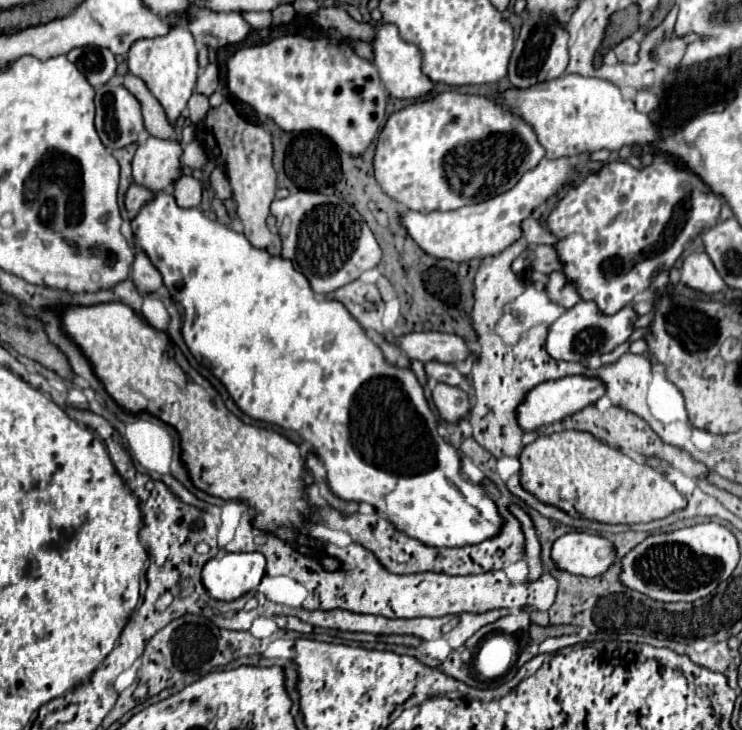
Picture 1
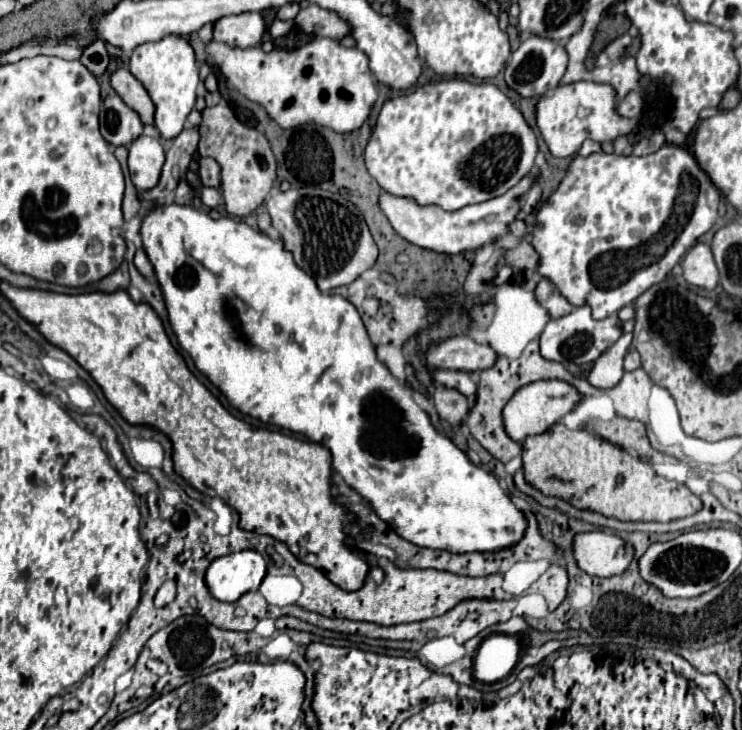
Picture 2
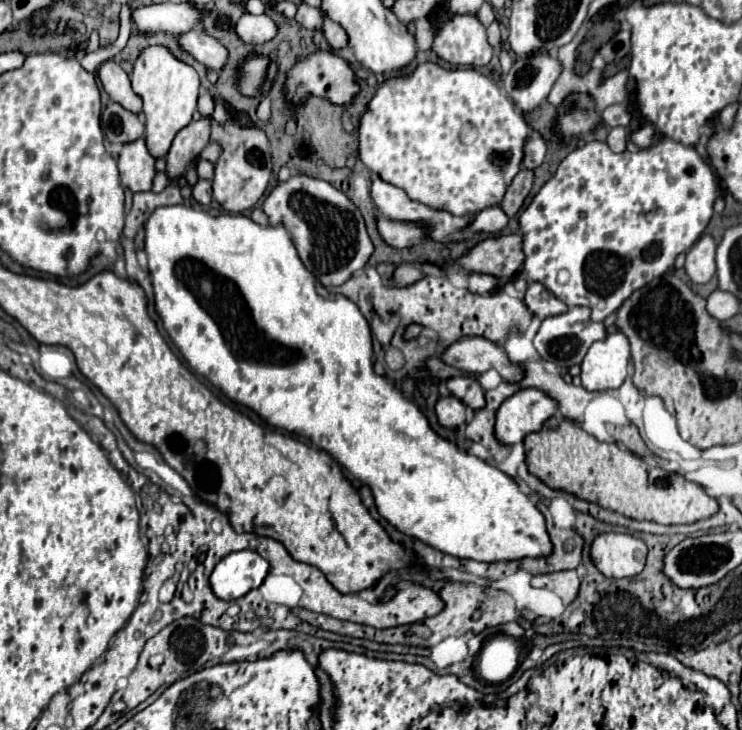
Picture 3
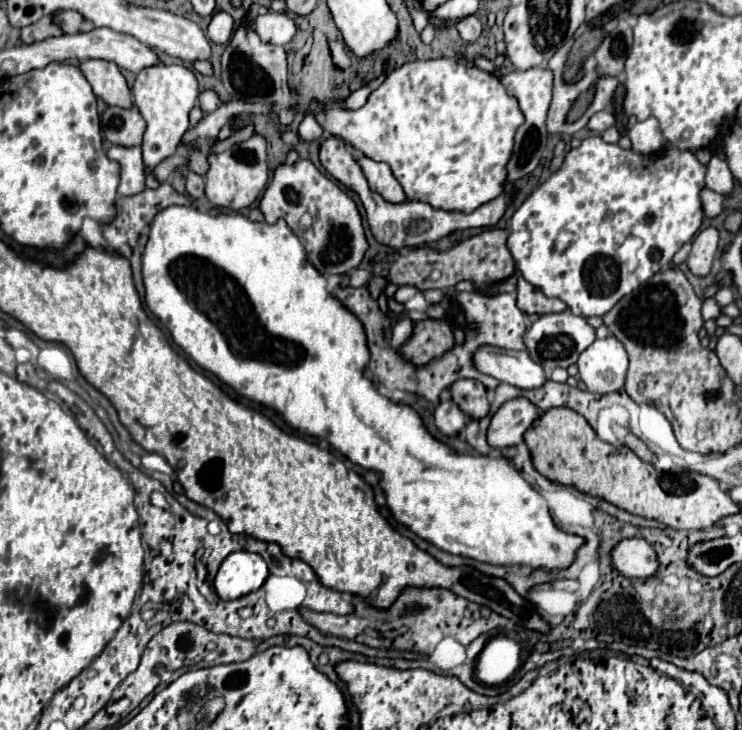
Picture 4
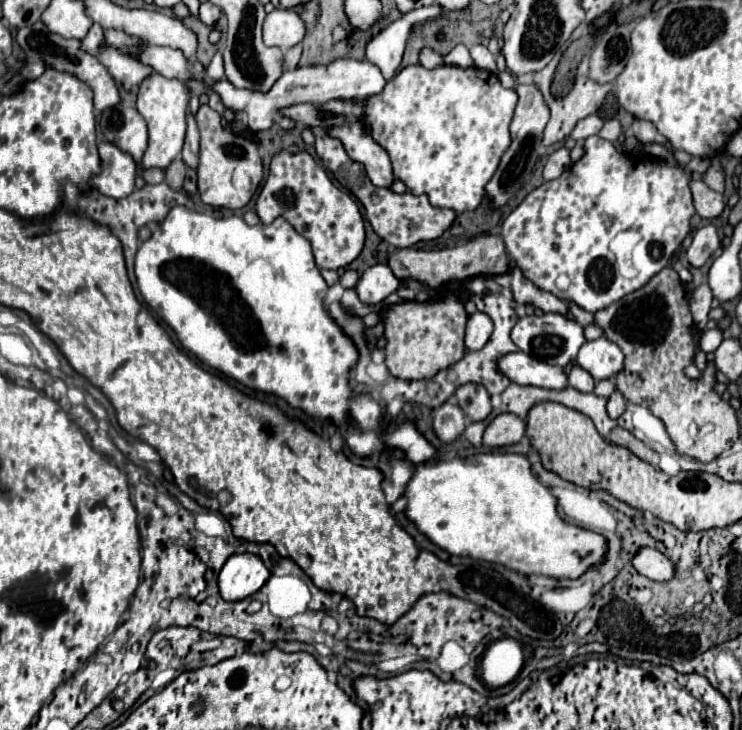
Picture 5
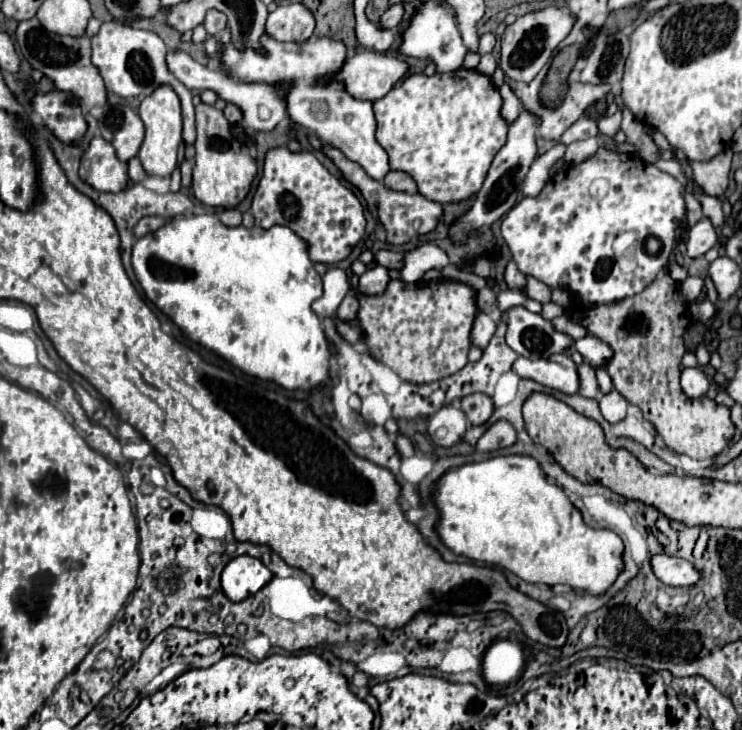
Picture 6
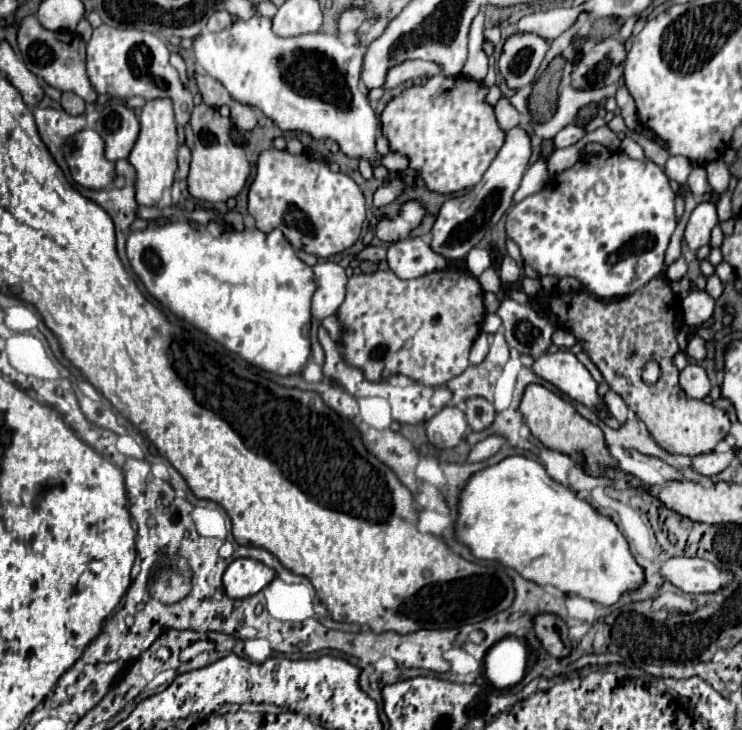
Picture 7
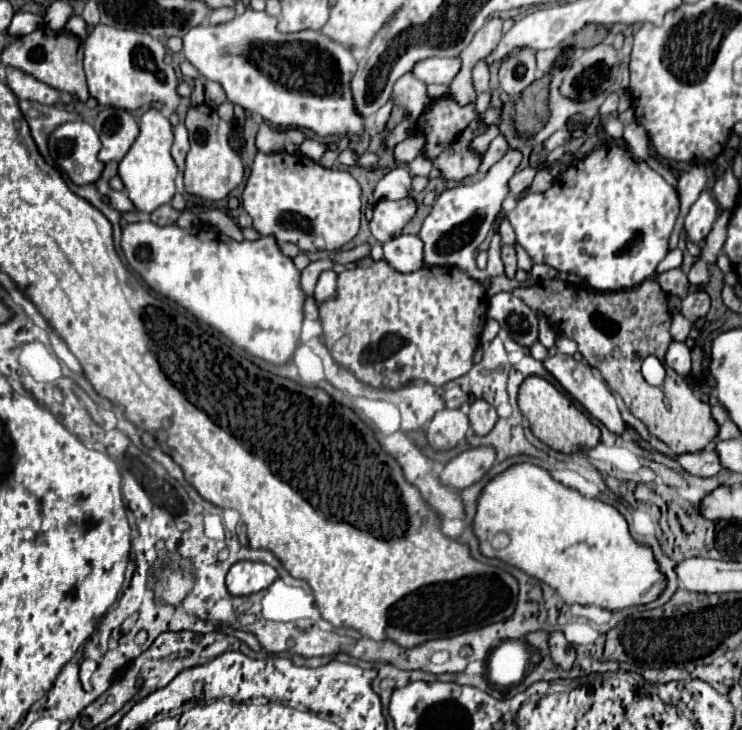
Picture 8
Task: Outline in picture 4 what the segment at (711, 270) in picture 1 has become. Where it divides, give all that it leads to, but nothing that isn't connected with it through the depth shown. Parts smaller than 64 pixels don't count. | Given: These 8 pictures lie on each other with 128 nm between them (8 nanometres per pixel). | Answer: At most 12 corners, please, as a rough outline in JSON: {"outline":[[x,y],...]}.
{"outline":[[700,230],[686,260],[690,272],[706,276],[718,250],[718,230]]}

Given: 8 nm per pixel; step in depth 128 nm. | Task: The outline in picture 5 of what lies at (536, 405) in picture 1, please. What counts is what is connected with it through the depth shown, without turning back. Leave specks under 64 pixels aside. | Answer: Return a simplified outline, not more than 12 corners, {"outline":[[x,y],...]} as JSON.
{"outline":[[500,414],[484,432],[484,446],[516,444],[524,420]]}

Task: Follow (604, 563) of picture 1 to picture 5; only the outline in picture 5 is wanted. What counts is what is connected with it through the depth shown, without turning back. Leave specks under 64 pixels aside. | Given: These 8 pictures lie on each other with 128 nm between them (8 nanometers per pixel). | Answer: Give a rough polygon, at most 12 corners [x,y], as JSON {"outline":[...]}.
{"outline":[[642,548],[634,568],[656,582],[676,574],[674,562],[654,548]]}

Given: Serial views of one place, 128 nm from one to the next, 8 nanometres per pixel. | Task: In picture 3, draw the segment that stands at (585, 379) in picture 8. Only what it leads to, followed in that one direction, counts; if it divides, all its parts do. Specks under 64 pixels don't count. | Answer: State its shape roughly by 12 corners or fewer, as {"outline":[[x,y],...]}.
{"outline":[[472,336],[452,344],[442,360],[458,370],[498,370],[518,384],[524,368],[494,342]]}

